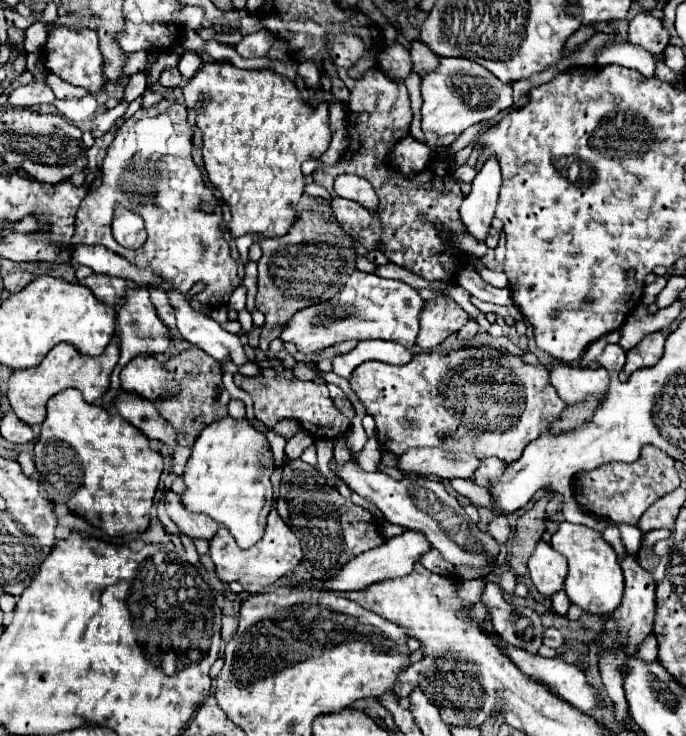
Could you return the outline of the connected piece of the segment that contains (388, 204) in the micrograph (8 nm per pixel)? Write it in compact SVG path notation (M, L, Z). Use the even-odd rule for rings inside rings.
M370 68L364 78L352 80L346 72L338 72L340 80L350 90L348 100L348 150L334 166L326 166L324 172L314 172L314 180L330 192L330 206L334 206L334 216L348 234L362 244L366 250L382 250L390 262L426 278L426 280L450 280L464 266L464 252L454 244L446 242L448 234L464 234L464 224L460 222L460 184L450 174L444 162L436 162L416 176L404 176L390 168L388 154L398 142L398 138L408 134L412 112L410 98L404 82L390 80L378 68ZM340 174L356 174L366 178L378 198L378 212L372 214L352 200L344 200L334 192L334 180Z

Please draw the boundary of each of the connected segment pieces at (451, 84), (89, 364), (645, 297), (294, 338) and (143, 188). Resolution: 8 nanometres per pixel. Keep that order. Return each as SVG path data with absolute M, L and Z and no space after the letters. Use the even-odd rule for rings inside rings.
M442 58L438 68L422 76L420 84L422 92L422 132L426 136L426 144L432 148L450 146L466 128L494 120L502 110L508 110L512 106L512 86L502 84L496 80L492 72L482 68L480 64L466 60L466 58ZM478 94L480 104L470 106L466 102L466 96Z
M112 338L112 342L108 344L108 348L100 354L100 356L82 356L78 354L76 348L68 346L68 344L58 344L54 346L46 358L42 360L42 364L38 368L26 368L26 370L14 370L10 380L8 380L8 400L10 406L14 410L14 414L28 426L34 424L42 424L46 418L46 402L66 390L66 388L78 388L84 396L84 400L88 404L94 404L98 398L102 398L110 386L110 374L116 366L120 358L118 352L118 338Z
M656 278L652 284L648 284L648 286L644 288L641 303L645 306L649 306L654 303L656 296L660 294L660 290L662 290L662 288L664 288L664 278Z
M354 270L346 286L334 298L298 310L278 338L296 344L298 352L306 356L306 362L312 364L316 364L314 356L318 352L344 340L390 340L410 348L416 344L422 308L422 296L408 284Z
M164 98L150 108L140 108L124 122L108 146L100 168L100 186L80 204L72 242L102 244L136 266L150 266L166 280L174 282L182 294L188 294L194 284L202 282L206 288L196 294L196 300L218 308L228 304L230 294L240 284L240 268L222 236L220 210L206 214L198 208L200 204L214 204L214 200L210 200L212 194L202 184L200 168L194 164L190 152L192 126L188 124L182 104ZM116 204L130 208L146 222L148 240L138 250L122 248L112 240L110 222Z

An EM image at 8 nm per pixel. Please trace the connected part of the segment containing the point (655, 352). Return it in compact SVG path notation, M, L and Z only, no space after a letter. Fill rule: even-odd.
M654 332L654 334L648 334L644 338L644 342L640 342L638 346L634 346L632 350L626 352L626 364L620 372L620 380L628 380L632 372L640 370L640 368L650 368L654 366L660 358L662 358L662 352L664 352L664 336L662 332Z

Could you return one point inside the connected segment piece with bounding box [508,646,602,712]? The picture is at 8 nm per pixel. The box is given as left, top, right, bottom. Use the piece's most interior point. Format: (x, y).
(569, 681)

